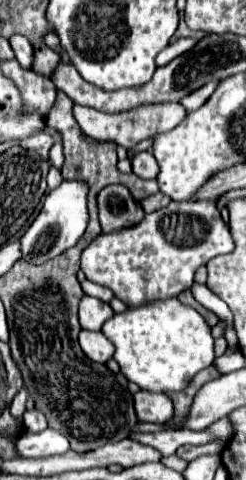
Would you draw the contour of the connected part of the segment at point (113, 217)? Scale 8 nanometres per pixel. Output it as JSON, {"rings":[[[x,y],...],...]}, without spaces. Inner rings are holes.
{"rings":[[[106,185],[100,191],[100,225],[102,231],[114,231],[120,227],[130,227],[142,221],[144,209],[132,197],[124,185]]]}

